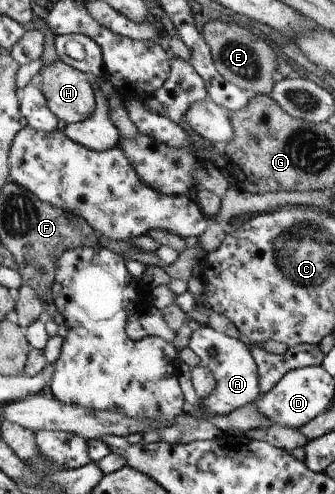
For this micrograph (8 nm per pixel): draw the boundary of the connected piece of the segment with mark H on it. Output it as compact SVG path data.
M60 60L43 66L36 78L39 90L44 94L50 111L65 123L86 121L95 111L95 95L88 75L68 66Z

